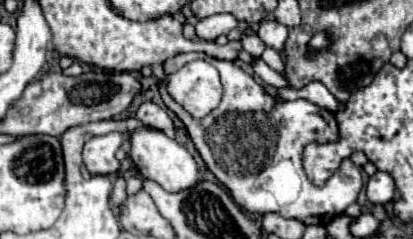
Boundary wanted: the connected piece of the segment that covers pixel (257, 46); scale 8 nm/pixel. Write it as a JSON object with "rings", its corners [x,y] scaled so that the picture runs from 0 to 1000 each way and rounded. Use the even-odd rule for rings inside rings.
{"rings":[[[591,146],[581,180],[586,180],[586,197],[591,197],[605,230],[615,230],[615,238],[630,238],[634,213],[644,205],[644,188],[630,172],[625,146]]]}

